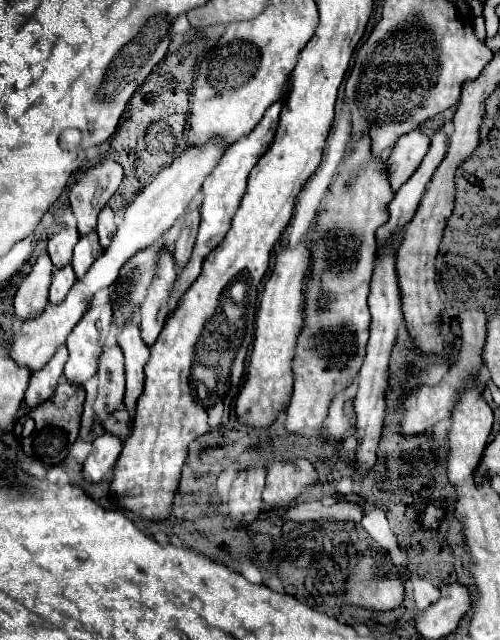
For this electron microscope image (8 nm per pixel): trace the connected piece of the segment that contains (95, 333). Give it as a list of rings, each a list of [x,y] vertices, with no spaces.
[[[110,303],[90,307],[86,317],[72,329],[66,347],[70,359],[64,367],[64,377],[82,387],[98,371],[98,355],[102,351],[102,327],[112,325],[112,307]]]

